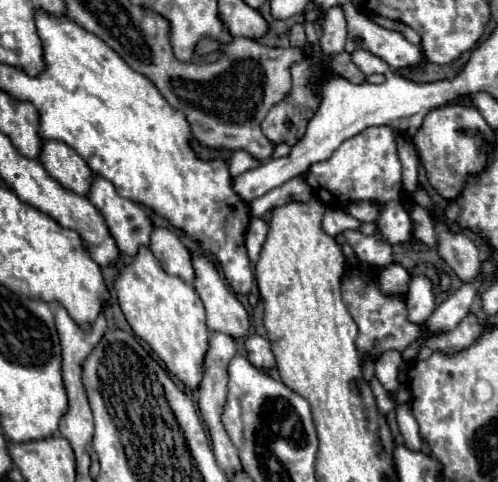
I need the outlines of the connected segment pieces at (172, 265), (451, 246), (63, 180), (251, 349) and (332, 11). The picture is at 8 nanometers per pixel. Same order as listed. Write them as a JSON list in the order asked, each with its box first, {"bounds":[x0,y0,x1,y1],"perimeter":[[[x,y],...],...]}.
[{"bounds":[149,226,195,282],"perimeter":[[[153,226],[149,248],[167,274],[177,274],[185,282],[193,282],[195,272],[191,266],[191,254],[173,230],[163,226]]]},{"bounds":[435,226,481,282],"perimeter":[[[435,226],[439,236],[439,254],[453,268],[461,282],[473,282],[481,270],[481,252],[465,234],[449,232],[447,226]]]},{"bounds":[39,140,93,196],"perimeter":[[[43,140],[39,162],[47,170],[47,174],[57,180],[63,188],[85,196],[91,186],[93,172],[85,164],[85,160],[59,140]]]},{"bounds":[245,334,275,368],"perimeter":[[[253,334],[245,340],[245,352],[247,352],[247,360],[255,366],[255,368],[273,368],[275,366],[275,356],[271,352],[271,344],[267,338]]]},{"bounds":[319,6,347,54],"perimeter":[[[339,6],[329,8],[323,20],[323,30],[319,34],[319,44],[325,54],[339,54],[345,48],[347,22]]]}]

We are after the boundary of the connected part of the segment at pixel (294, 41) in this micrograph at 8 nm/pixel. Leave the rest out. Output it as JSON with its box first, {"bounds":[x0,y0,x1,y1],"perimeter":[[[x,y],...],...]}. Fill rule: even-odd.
{"bounds":[289,24,307,46],"perimeter":[[[293,24],[291,26],[289,40],[291,40],[291,46],[303,46],[307,42],[305,40],[305,28],[303,28],[303,24]]]}

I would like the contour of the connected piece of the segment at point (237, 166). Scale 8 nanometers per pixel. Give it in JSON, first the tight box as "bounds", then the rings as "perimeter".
{"bounds":[229,152,261,178],"perimeter":[[[235,152],[233,156],[231,156],[231,160],[229,160],[229,172],[231,172],[231,176],[235,178],[235,176],[239,176],[239,174],[243,174],[243,172],[247,172],[247,170],[251,170],[251,168],[255,168],[255,166],[259,166],[261,162],[257,162],[253,156],[249,156],[247,152]]]}

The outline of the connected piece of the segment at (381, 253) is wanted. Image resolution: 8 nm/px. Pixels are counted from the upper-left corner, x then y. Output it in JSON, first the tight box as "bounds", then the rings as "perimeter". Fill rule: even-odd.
{"bounds":[343,230,395,266],"perimeter":[[[347,230],[343,234],[345,234],[347,242],[353,246],[355,256],[361,262],[371,264],[371,266],[387,266],[387,264],[393,264],[395,262],[391,244],[379,232],[373,232],[371,236],[365,236],[361,232]]]}

